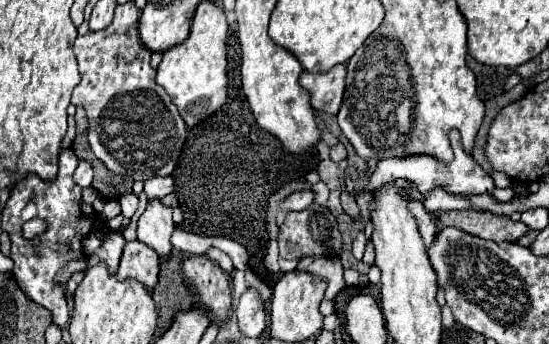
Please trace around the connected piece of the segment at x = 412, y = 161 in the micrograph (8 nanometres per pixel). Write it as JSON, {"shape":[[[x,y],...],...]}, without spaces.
{"shape":[[[451,131],[449,133],[449,139],[451,139],[451,147],[453,147],[453,153],[455,153],[455,159],[449,163],[449,165],[443,165],[441,161],[429,157],[429,155],[415,155],[415,157],[407,157],[407,159],[383,159],[377,163],[377,169],[373,173],[373,177],[369,179],[367,183],[367,189],[370,192],[373,189],[379,189],[381,185],[385,183],[391,183],[395,179],[409,179],[417,185],[417,189],[421,193],[433,189],[433,187],[443,187],[447,189],[449,193],[459,193],[459,195],[477,195],[477,193],[487,193],[487,195],[493,195],[495,191],[495,183],[491,179],[491,175],[487,175],[475,161],[471,155],[467,155],[461,147],[461,135],[457,131]]]}

